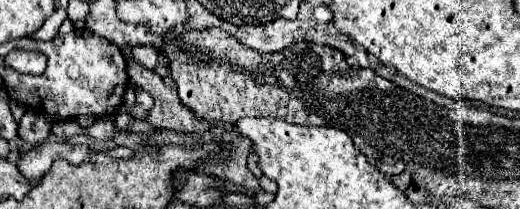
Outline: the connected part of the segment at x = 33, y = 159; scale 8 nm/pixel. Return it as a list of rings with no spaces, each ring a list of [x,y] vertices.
[[[46,141],[42,145],[38,145],[36,149],[32,149],[28,155],[24,155],[18,163],[20,173],[28,179],[40,179],[44,173],[50,171],[52,163],[56,159],[66,159],[72,165],[80,165],[82,161],[88,161],[92,149],[84,143],[62,143],[62,141]]]

